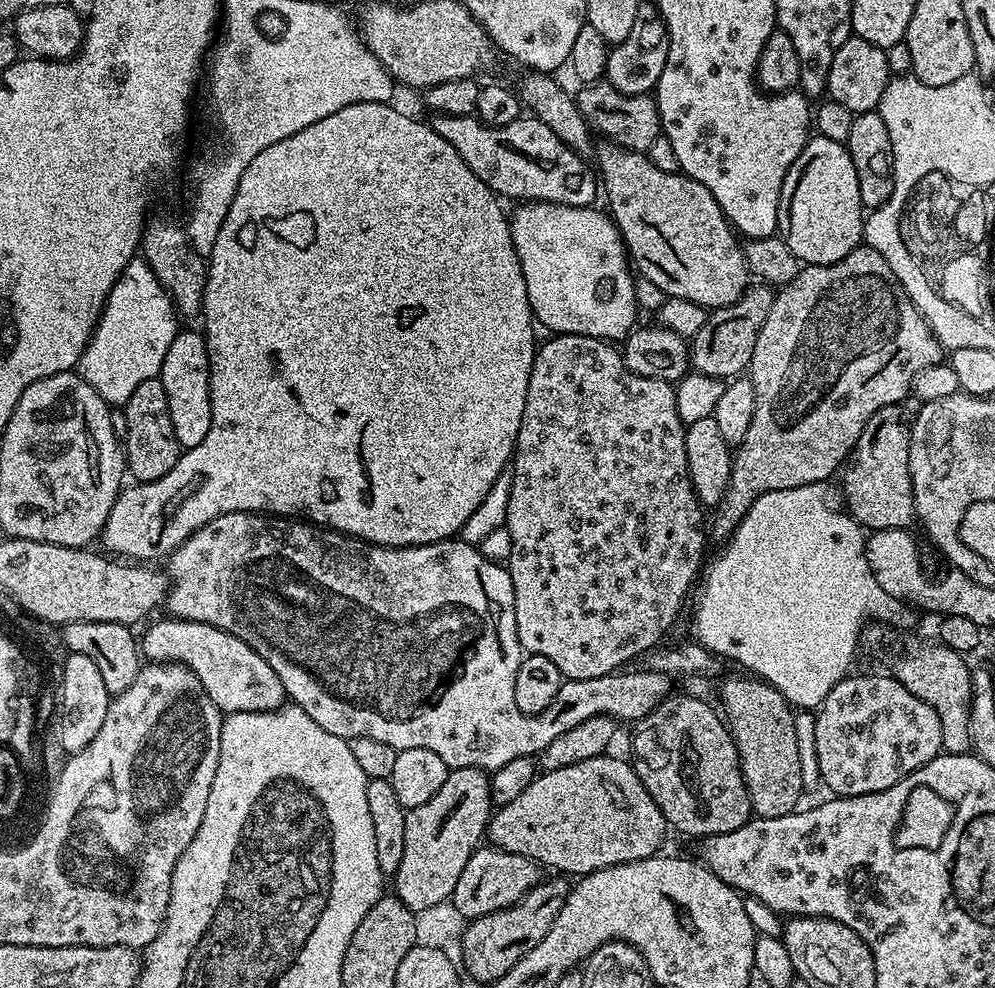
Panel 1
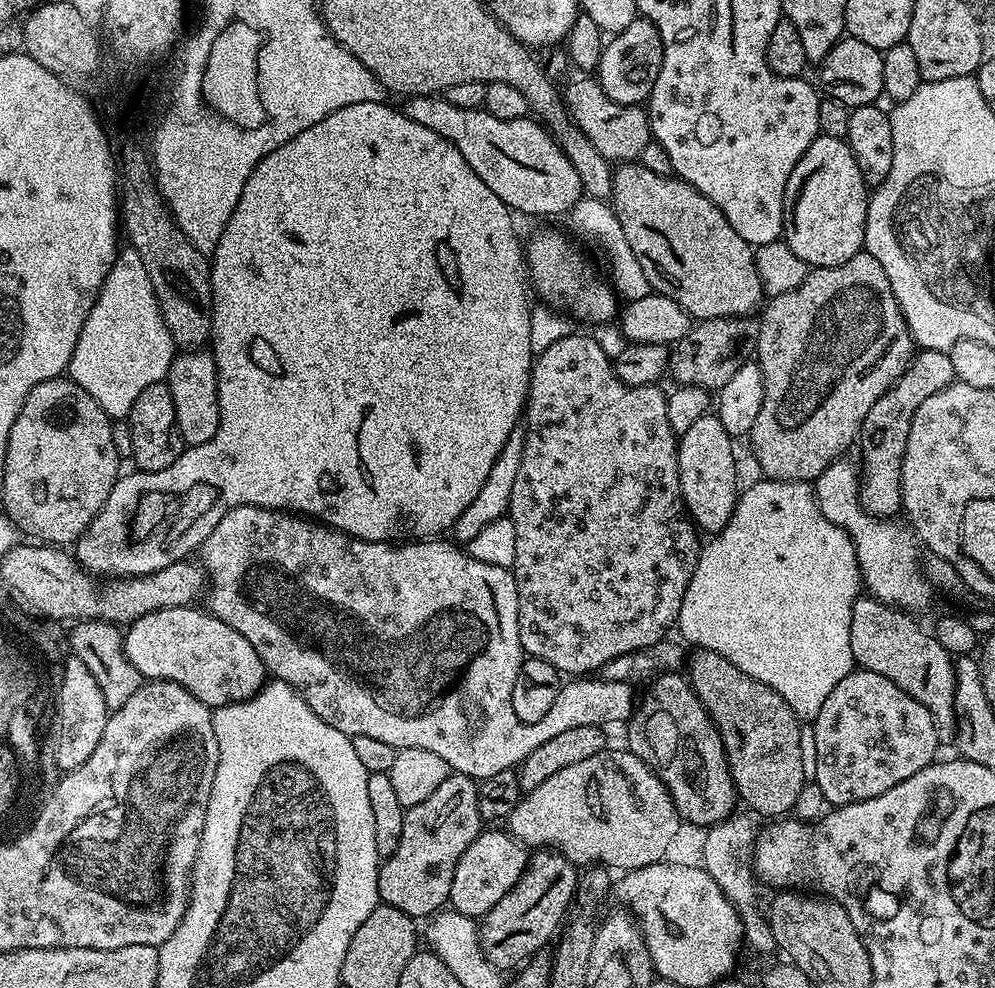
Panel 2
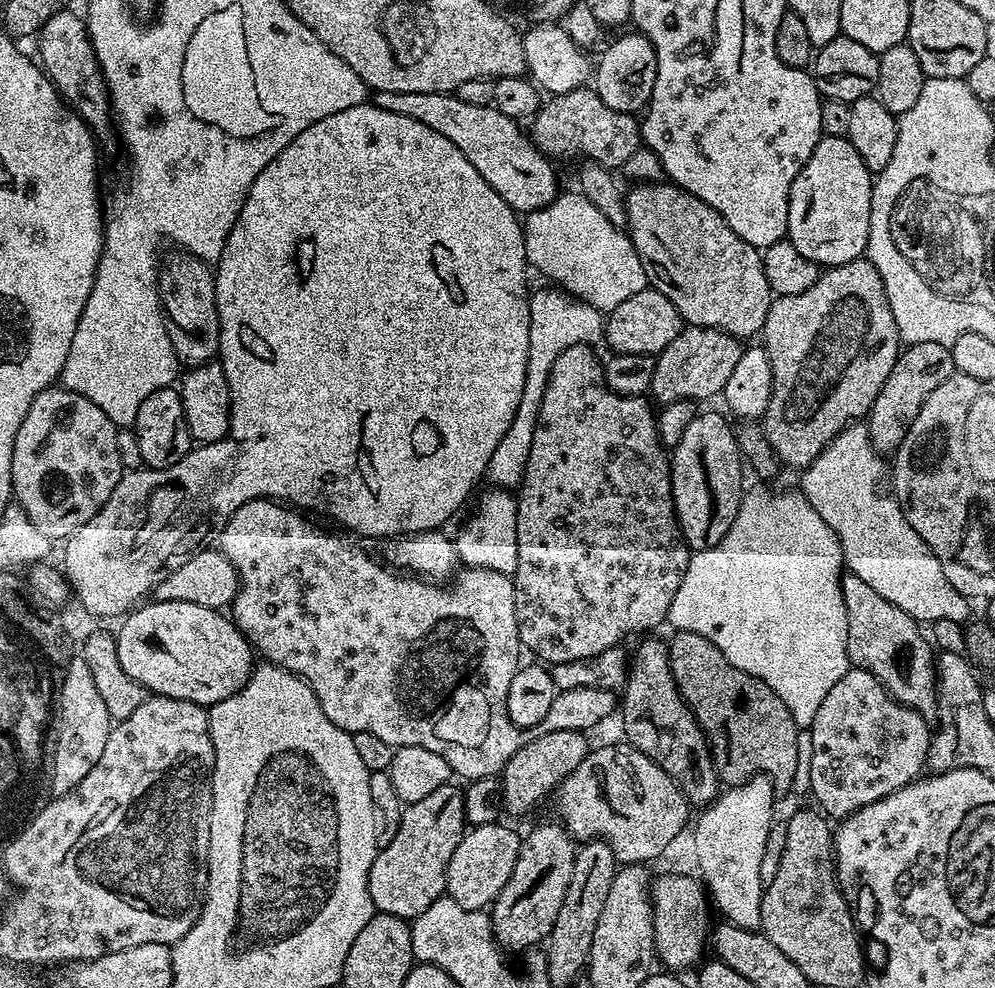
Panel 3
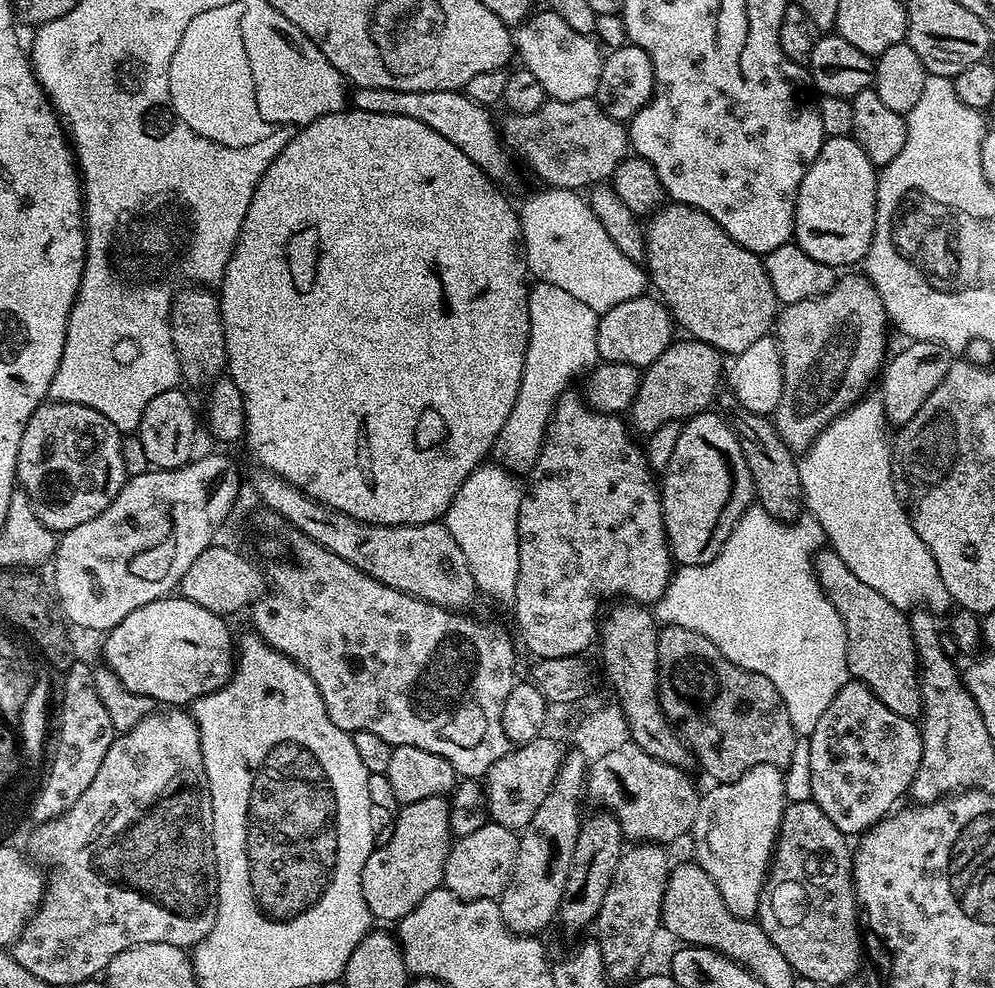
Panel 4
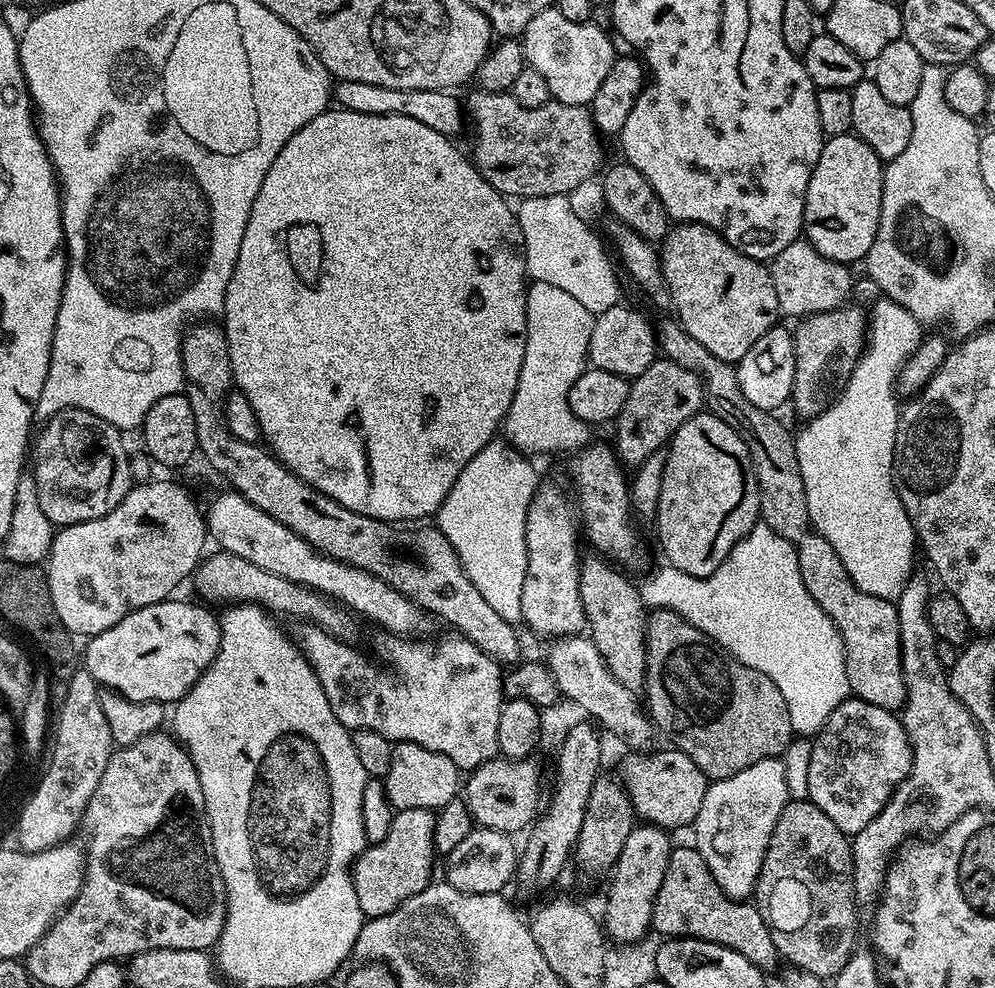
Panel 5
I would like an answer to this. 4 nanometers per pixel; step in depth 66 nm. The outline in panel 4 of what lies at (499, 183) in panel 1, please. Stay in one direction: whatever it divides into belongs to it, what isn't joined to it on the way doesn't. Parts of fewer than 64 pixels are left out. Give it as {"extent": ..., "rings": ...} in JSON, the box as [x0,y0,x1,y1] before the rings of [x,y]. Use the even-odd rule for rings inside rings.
{"extent":[350,88,512,182],"rings":[[[356,88],[351,93],[350,100],[354,103],[355,111],[370,114],[394,114],[402,118],[414,118],[418,122],[426,122],[430,130],[438,130],[446,142],[454,142],[470,162],[474,162],[484,171],[493,182],[501,182],[512,172],[512,160],[506,147],[501,129],[492,121],[487,107],[475,104],[463,91],[450,90],[386,90],[385,88]]]}

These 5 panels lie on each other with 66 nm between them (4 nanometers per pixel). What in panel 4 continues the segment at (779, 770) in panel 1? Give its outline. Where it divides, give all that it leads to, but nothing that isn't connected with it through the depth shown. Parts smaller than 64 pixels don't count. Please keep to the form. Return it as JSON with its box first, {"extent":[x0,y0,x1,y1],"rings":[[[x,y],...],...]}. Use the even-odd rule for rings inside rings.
{"extent":[658,624,797,784],"rings":[[[669,624],[659,629],[658,662],[660,663],[660,705],[666,718],[672,721],[684,738],[695,761],[704,767],[710,781],[721,784],[742,778],[754,766],[769,764],[784,770],[794,754],[797,739],[794,726],[790,722],[790,714],[786,710],[786,702],[782,702],[782,694],[774,690],[774,682],[770,678],[762,678],[762,674],[754,674],[726,658],[710,638],[702,638],[694,630],[686,630],[682,626]]]}

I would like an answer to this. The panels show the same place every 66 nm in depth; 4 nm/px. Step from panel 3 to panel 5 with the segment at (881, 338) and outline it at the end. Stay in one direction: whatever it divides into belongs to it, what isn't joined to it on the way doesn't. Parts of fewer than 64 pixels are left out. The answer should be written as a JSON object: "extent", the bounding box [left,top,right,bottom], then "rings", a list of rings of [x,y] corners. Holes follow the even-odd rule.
{"extent":[791,307,868,414],"rings":[[[852,307],[836,308],[833,312],[819,312],[799,321],[800,329],[795,329],[794,332],[796,369],[791,398],[791,403],[796,404],[798,411],[808,412],[807,414],[823,412],[828,407],[837,385],[852,375],[852,368],[864,351],[868,334],[865,309],[863,312],[860,308]]]}

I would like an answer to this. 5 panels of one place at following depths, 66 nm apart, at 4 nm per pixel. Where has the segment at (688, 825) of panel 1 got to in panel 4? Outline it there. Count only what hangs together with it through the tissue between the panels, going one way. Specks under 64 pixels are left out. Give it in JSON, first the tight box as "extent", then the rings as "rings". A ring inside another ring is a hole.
{"extent":[598,602,694,769],"rings":[[[635,602],[613,604],[616,605],[608,613],[603,613],[602,623],[598,628],[598,649],[600,648],[601,654],[604,655],[608,680],[616,687],[615,699],[628,720],[631,743],[662,762],[687,769],[688,763],[693,763],[694,756],[672,721],[666,718],[660,705],[658,621],[645,605]]]}

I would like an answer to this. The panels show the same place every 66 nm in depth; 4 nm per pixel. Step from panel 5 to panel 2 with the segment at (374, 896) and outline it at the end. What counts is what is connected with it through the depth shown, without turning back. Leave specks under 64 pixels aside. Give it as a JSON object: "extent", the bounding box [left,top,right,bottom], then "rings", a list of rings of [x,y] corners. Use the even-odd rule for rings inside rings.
{"extent":[378,774,482,918],"rings":[[[450,774],[430,798],[410,806],[402,822],[398,850],[381,863],[378,890],[383,903],[402,910],[413,918],[431,918],[449,903],[450,882],[458,858],[482,831],[478,814],[478,784],[470,776]]]}

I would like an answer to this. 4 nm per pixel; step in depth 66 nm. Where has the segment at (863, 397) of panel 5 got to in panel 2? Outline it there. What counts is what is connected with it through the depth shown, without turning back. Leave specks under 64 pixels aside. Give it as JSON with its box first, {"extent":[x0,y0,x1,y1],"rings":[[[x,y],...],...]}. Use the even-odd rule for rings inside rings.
{"extent":[814,458,934,610],"rings":[[[848,458],[836,460],[814,481],[816,501],[822,514],[848,532],[856,547],[863,587],[871,595],[883,604],[891,604],[901,610],[926,607],[932,600],[934,585],[922,567],[922,560],[916,557],[918,544],[913,533],[903,523],[895,524],[895,519],[877,518],[864,509],[860,501],[858,468],[853,464]]]}

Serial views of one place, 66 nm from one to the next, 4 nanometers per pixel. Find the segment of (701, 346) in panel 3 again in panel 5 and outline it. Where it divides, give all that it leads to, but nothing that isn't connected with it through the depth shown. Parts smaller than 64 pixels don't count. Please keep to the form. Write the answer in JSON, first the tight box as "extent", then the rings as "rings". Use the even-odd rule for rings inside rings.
{"extent":[614,358,705,470],"rings":[[[667,358],[655,360],[641,376],[629,383],[626,406],[622,406],[614,421],[614,451],[621,465],[629,469],[632,467],[632,470],[639,469],[650,458],[650,454],[661,451],[671,441],[682,422],[696,415],[705,404],[704,381],[696,373]]]}

